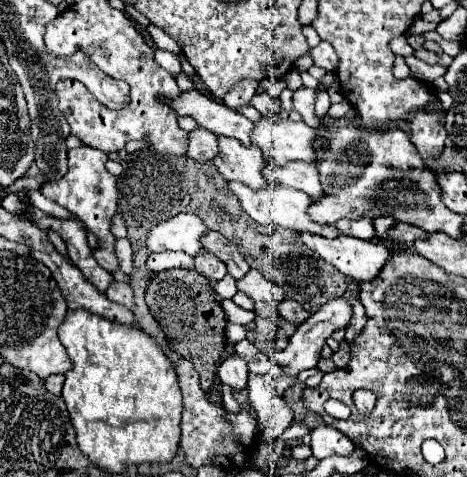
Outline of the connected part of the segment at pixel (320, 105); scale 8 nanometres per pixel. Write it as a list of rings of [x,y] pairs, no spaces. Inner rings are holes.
[[[322,89],[322,91],[318,93],[318,97],[316,97],[316,117],[318,117],[318,119],[324,117],[324,115],[328,113],[328,107],[330,107],[330,99],[328,99],[326,89]]]

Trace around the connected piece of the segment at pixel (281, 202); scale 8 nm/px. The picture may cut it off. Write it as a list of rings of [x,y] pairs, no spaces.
[[[232,181],[228,185],[238,195],[244,211],[260,225],[280,225],[280,227],[294,229],[294,231],[310,231],[310,233],[316,233],[316,235],[324,235],[328,239],[340,235],[336,225],[322,225],[322,223],[316,223],[316,221],[310,219],[308,207],[314,203],[314,199],[308,197],[304,191],[296,191],[296,189],[290,189],[286,185],[280,185],[280,183],[270,187],[270,189],[262,189],[262,191],[254,191],[254,189],[246,187],[244,183],[238,183],[238,181]]]

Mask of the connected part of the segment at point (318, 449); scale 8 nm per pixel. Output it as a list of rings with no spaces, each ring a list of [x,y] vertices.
[[[320,425],[316,429],[312,429],[310,433],[312,441],[312,455],[316,459],[324,459],[330,455],[350,455],[354,445],[350,441],[350,437],[346,437],[344,433],[340,433],[338,429],[330,427],[330,425]]]

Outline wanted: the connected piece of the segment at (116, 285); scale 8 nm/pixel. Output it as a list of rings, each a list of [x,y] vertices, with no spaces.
[[[112,281],[112,285],[108,287],[106,291],[106,297],[118,305],[124,305],[126,309],[134,309],[136,303],[134,303],[134,293],[132,293],[132,287],[126,285],[126,283],[120,283],[120,281]]]

